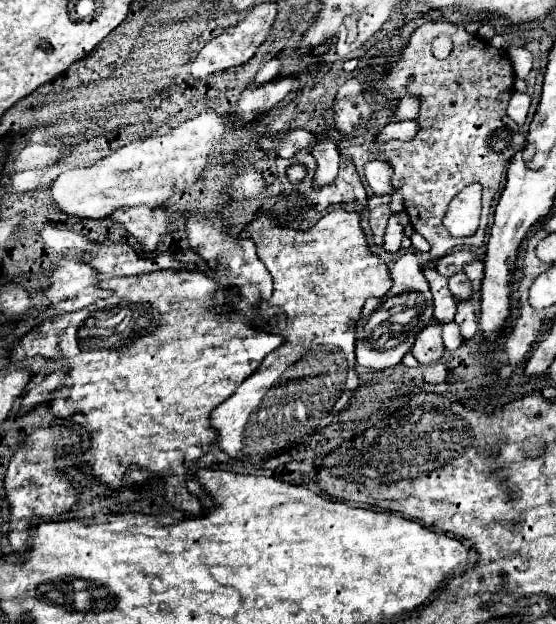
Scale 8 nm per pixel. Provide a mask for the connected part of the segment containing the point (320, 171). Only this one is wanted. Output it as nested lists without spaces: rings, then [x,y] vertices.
[[[319,140],[313,148],[313,158],[317,162],[315,178],[313,178],[313,190],[321,190],[327,184],[333,184],[339,172],[339,152],[337,146],[329,140]]]

